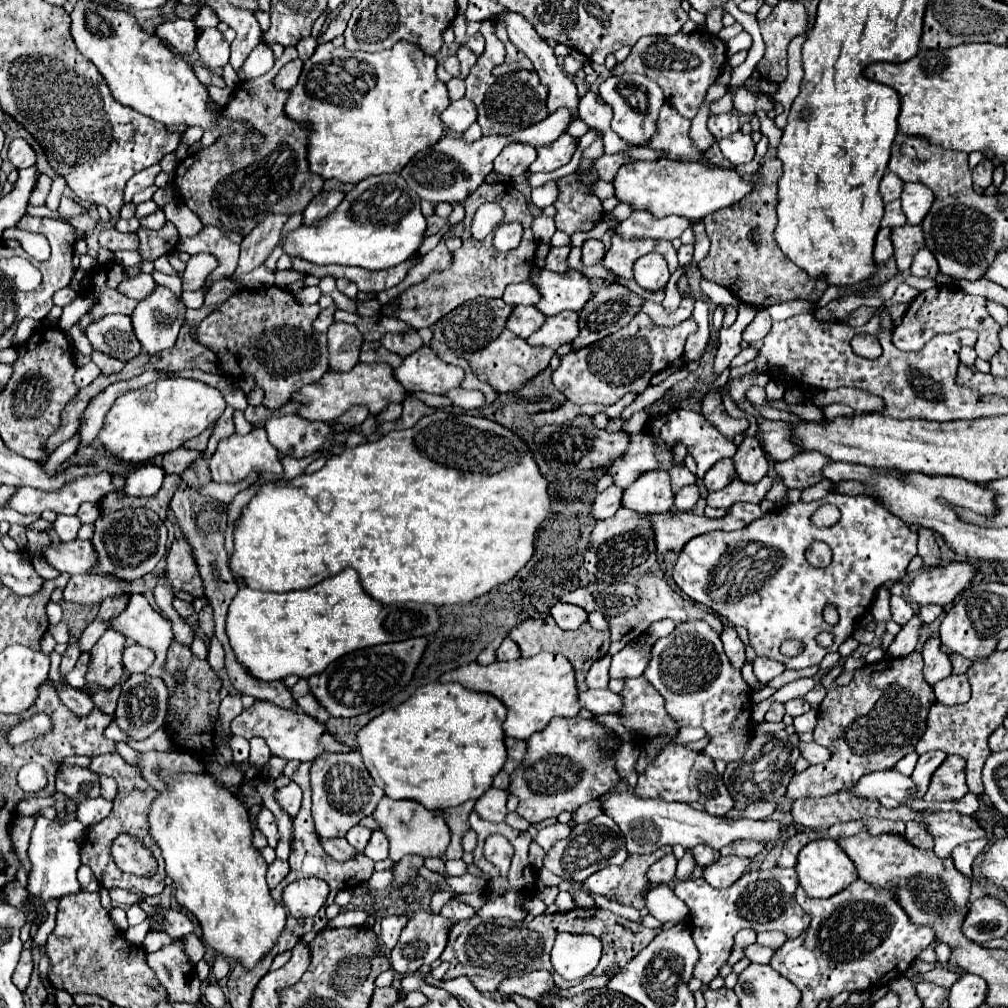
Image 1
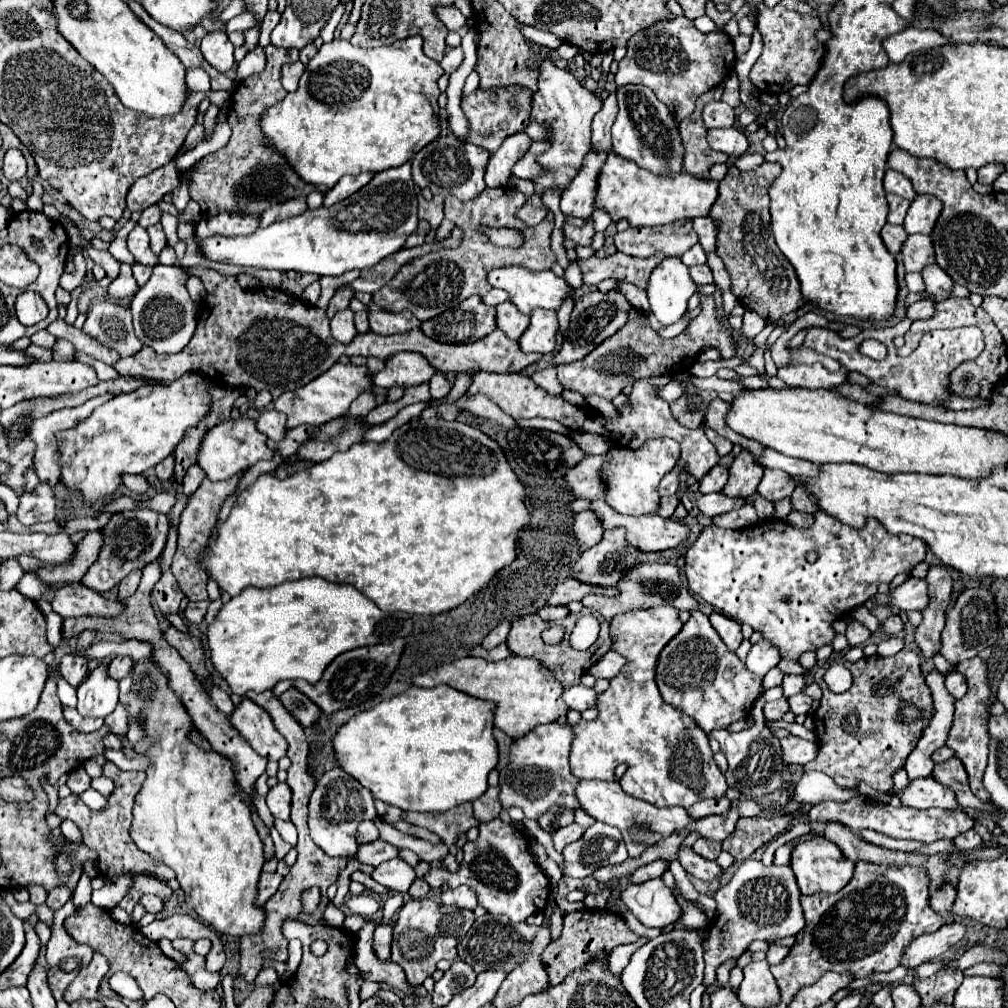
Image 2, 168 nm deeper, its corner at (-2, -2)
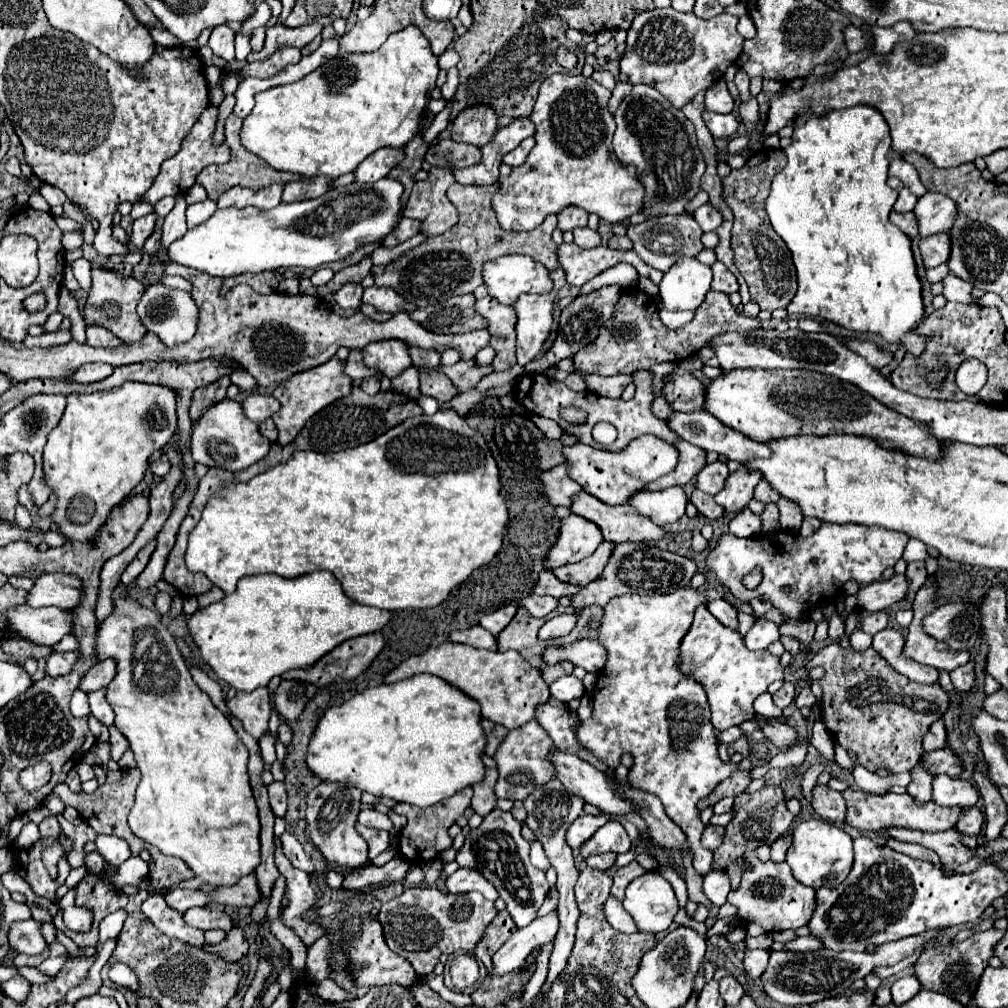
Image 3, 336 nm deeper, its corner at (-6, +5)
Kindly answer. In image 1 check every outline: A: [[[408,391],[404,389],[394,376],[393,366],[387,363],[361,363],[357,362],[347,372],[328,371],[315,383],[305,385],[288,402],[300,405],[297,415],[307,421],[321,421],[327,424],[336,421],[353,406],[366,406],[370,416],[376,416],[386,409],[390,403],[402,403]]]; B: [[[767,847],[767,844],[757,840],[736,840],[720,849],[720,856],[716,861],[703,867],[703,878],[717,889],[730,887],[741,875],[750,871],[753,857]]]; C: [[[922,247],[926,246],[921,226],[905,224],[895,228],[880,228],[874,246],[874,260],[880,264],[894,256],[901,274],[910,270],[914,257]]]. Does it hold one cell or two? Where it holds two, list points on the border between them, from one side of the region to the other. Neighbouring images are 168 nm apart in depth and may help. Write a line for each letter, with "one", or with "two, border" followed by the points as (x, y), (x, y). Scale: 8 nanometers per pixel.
A: one
B: two, border (720, 856), (733, 854), (745, 856), (750, 860)
C: two, border (892, 228), (890, 239), (894, 255)

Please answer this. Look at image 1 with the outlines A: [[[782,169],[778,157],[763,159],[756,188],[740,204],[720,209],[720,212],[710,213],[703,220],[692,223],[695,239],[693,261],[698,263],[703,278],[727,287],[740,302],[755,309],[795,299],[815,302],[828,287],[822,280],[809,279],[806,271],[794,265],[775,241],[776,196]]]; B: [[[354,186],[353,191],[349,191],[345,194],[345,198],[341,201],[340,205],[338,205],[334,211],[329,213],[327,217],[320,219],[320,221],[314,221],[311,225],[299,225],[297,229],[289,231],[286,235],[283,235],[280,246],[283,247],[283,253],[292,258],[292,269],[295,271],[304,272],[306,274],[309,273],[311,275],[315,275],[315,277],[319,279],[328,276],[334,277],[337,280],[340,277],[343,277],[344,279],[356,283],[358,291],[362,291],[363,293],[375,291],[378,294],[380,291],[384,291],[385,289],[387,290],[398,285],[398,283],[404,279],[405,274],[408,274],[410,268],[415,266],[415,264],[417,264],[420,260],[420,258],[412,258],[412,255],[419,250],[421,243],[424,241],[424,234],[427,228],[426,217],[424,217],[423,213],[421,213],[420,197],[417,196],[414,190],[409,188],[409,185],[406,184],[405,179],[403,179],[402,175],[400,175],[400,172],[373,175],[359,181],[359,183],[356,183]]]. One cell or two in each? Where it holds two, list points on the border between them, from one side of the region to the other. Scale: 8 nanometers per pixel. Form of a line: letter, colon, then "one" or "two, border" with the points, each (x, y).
A: two, border (703, 220), (702, 223), (710, 243), (708, 252), (698, 264)
B: two, border (292, 258), (319, 265), (352, 265), (369, 270), (388, 268), (412, 258)

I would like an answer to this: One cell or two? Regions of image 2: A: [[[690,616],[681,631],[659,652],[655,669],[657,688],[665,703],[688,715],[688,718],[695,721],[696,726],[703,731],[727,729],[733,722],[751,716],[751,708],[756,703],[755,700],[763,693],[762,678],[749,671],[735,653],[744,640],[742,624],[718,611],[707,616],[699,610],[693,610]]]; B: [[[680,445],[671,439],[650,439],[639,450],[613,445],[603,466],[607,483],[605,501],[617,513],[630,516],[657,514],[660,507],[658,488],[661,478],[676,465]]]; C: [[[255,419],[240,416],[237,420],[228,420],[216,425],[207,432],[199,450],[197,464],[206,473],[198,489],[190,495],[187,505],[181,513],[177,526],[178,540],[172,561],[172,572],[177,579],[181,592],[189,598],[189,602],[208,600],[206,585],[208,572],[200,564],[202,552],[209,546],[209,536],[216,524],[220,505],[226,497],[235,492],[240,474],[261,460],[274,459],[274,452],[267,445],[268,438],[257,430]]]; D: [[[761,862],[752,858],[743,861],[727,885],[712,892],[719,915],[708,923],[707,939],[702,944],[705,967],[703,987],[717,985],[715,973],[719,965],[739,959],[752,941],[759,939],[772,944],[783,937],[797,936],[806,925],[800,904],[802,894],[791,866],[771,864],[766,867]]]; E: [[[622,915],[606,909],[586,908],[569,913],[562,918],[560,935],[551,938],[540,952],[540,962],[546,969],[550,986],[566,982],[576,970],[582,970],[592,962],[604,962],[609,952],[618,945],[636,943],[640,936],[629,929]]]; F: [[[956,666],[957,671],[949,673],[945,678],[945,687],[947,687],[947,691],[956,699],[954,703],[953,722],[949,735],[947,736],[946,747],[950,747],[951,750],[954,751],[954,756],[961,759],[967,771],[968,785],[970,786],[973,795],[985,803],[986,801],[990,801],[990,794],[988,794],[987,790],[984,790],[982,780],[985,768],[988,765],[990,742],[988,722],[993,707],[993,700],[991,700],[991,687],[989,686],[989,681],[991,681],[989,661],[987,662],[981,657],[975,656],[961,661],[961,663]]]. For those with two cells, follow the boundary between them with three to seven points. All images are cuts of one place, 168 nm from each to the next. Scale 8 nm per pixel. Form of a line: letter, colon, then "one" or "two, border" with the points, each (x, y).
A: two, border (708, 616), (710, 625), (724, 645), (734, 652)
B: one
C: two, border (239, 474), (237, 473), (232, 477), (217, 481), (207, 478)
D: one
E: one
F: two, border (956, 671), (965, 677), (967, 683), (965, 694), (956, 700)

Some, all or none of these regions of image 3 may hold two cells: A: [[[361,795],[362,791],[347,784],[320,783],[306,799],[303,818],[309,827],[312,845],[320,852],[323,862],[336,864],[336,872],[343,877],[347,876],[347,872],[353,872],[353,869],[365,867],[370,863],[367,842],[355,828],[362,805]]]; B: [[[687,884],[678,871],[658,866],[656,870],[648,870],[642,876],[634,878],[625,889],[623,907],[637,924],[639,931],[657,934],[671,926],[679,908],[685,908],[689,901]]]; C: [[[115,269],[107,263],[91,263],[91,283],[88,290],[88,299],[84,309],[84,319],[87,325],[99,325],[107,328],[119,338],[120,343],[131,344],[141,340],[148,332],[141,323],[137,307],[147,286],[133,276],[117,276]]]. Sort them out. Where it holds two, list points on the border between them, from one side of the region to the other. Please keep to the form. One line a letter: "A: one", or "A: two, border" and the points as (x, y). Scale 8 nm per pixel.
A: one
B: two, border (657, 869), (670, 884), (677, 900), (676, 902), (680, 907)
C: one

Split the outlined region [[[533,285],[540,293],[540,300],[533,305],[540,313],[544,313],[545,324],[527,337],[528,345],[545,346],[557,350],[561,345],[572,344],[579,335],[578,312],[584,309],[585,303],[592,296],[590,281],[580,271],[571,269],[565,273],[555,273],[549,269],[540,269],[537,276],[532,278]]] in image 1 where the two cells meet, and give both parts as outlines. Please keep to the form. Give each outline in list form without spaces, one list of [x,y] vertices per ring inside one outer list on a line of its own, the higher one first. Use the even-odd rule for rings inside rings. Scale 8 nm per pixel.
[[[543,268],[532,278],[532,283],[540,293],[540,300],[532,307],[545,316],[564,311],[579,312],[592,296],[590,281],[575,269],[555,273]]]
[[[564,311],[546,316],[545,324],[527,337],[528,345],[545,346],[557,350],[561,345],[572,344],[579,335],[578,312]]]

